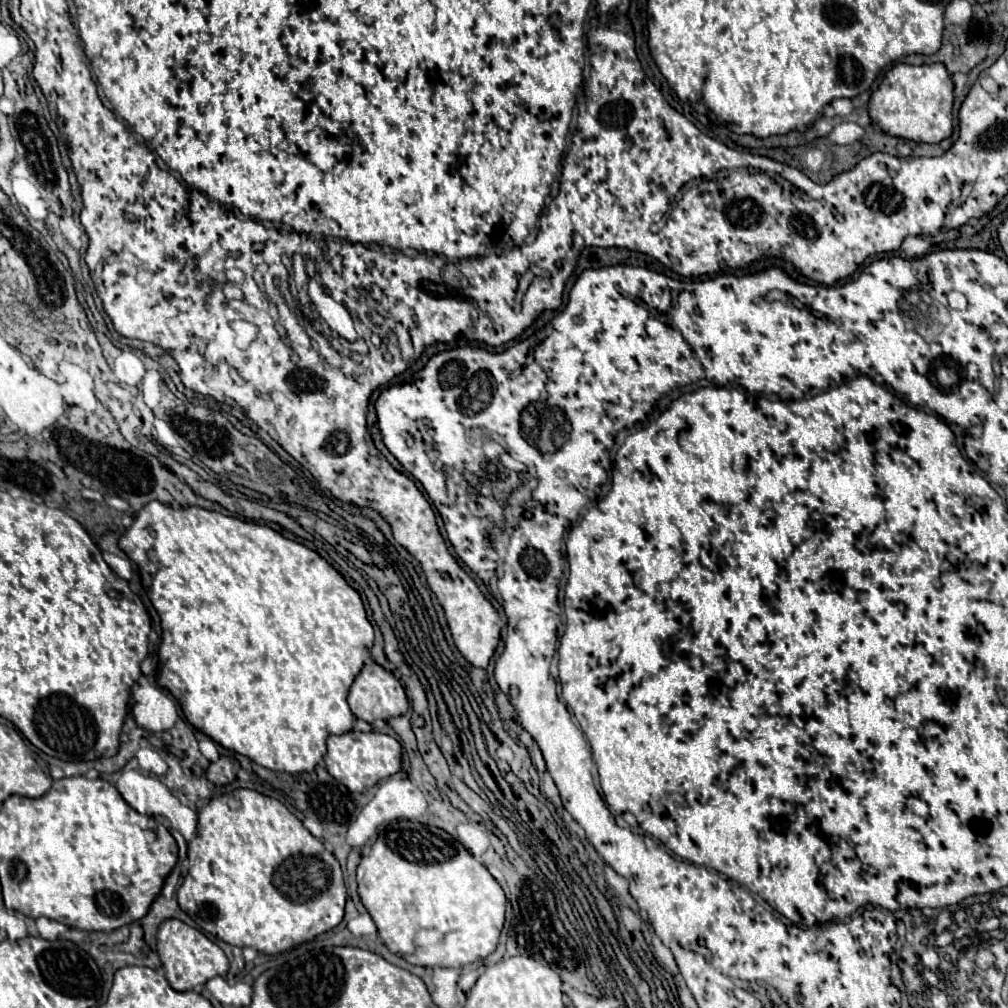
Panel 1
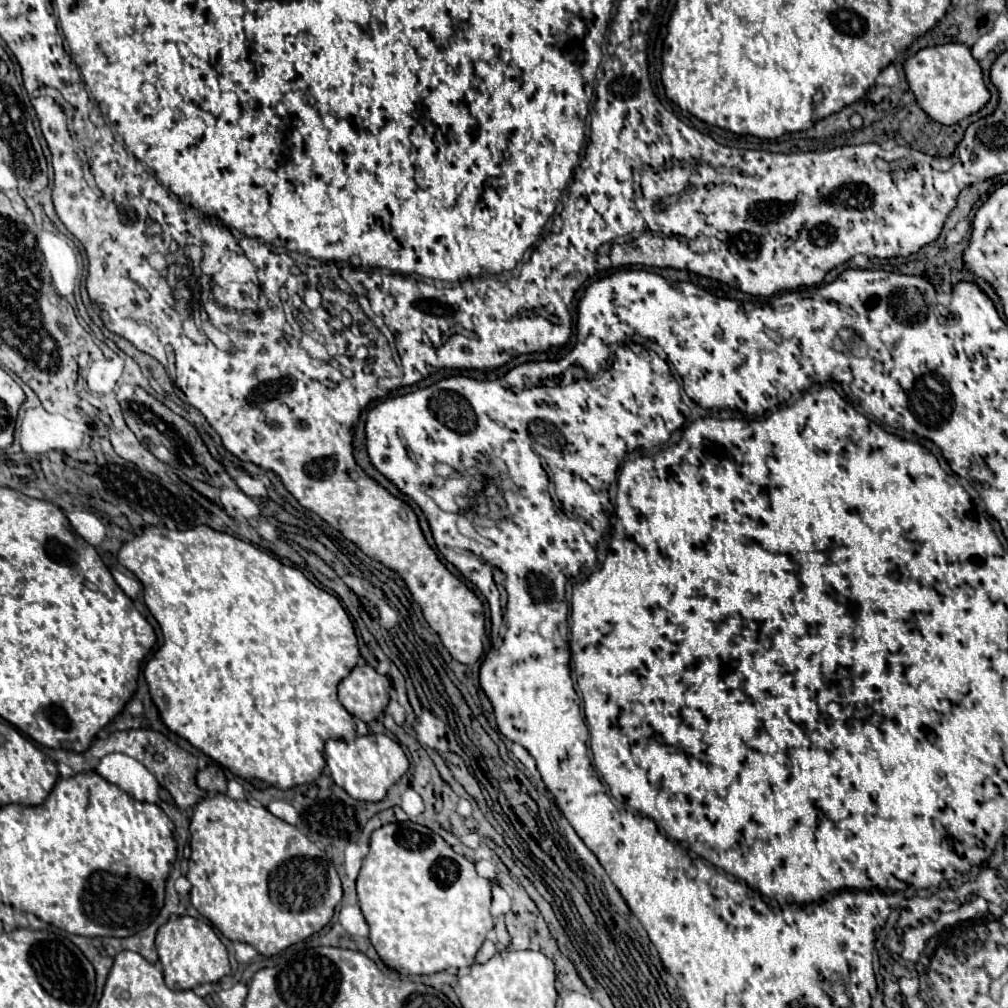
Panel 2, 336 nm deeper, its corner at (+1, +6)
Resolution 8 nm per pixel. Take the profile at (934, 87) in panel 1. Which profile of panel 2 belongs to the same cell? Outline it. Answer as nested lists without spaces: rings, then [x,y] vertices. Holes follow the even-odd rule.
[[[945,43],[935,47],[925,47],[905,61],[905,75],[909,89],[915,93],[919,107],[935,121],[943,125],[953,125],[979,109],[983,109],[991,93],[983,83],[981,65],[973,59],[971,49],[963,43]]]

